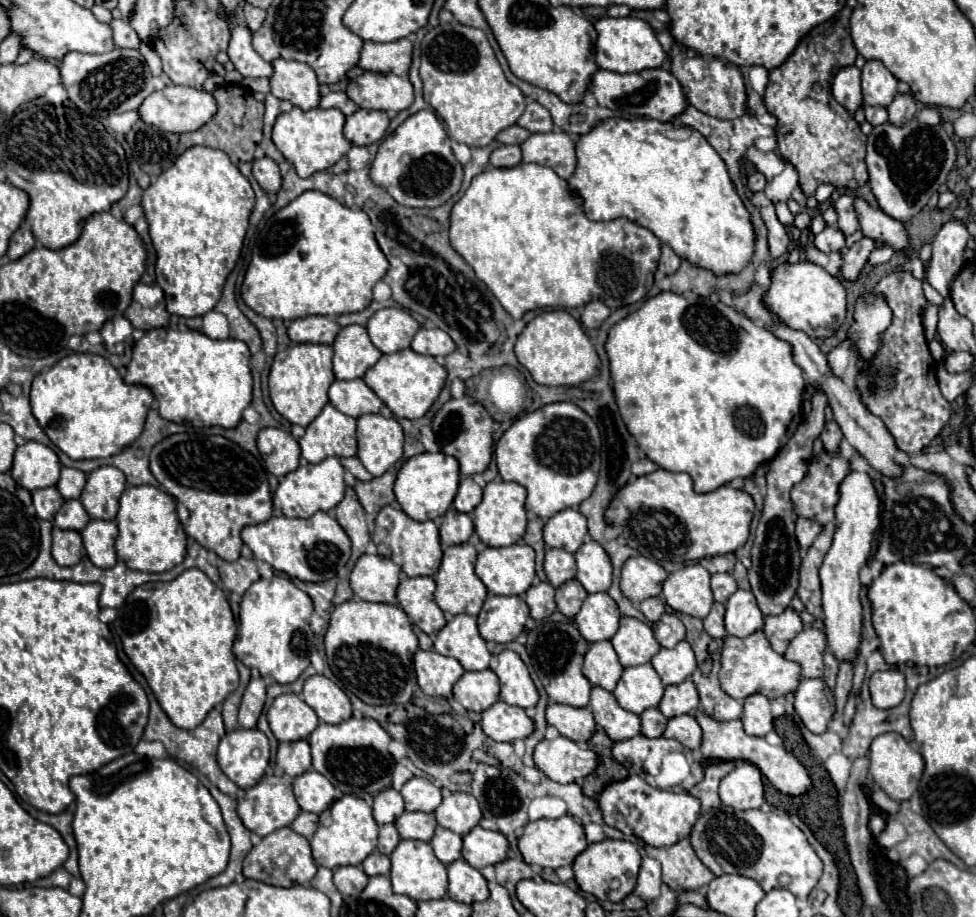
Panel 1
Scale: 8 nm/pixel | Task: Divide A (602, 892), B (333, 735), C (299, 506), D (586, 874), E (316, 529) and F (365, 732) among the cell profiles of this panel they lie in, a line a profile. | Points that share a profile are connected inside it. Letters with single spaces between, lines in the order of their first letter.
A D
B F
C
E

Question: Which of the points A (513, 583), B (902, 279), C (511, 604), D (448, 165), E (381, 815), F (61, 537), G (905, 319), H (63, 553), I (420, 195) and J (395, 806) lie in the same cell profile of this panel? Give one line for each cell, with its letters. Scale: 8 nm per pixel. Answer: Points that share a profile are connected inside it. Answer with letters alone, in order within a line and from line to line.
A
B G
C
D I
E J
F H

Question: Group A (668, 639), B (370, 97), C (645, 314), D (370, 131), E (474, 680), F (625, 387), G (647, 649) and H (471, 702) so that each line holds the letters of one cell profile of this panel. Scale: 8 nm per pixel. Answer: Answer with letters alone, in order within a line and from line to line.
A
B
C F
D
E H
G

